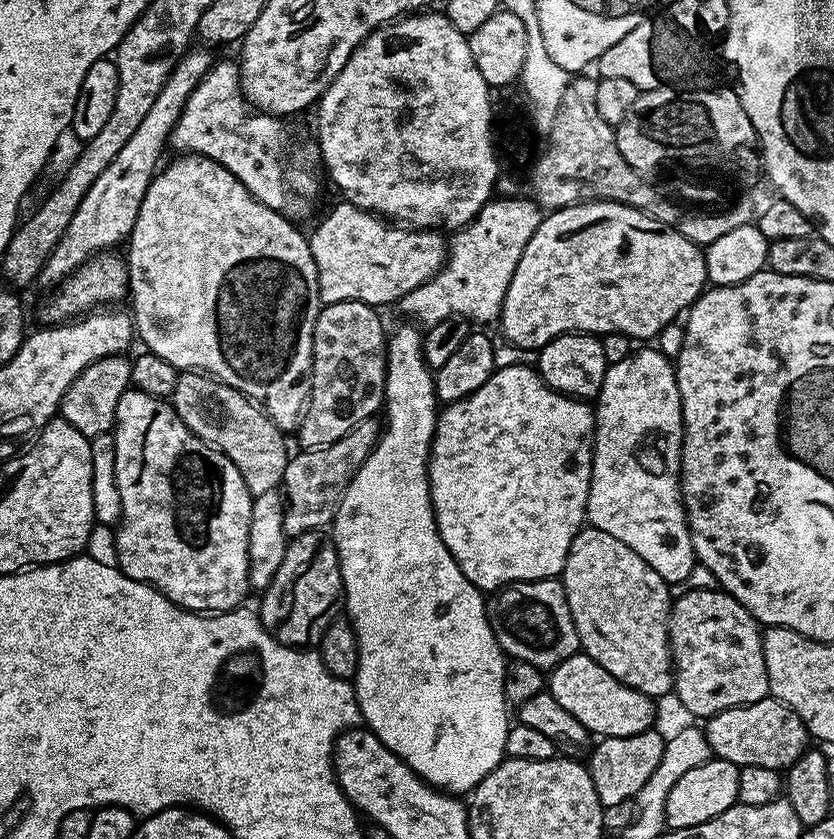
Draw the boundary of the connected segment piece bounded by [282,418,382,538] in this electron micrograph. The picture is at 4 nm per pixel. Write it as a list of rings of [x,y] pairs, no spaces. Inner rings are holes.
[[[379,419],[363,420],[354,426],[354,430],[350,430],[350,434],[338,438],[338,442],[330,442],[330,446],[305,448],[297,451],[297,456],[296,453],[289,455],[282,485],[282,495],[286,501],[284,531],[289,537],[324,530],[331,525],[354,474],[358,474],[362,462],[370,458],[380,440],[381,431]]]

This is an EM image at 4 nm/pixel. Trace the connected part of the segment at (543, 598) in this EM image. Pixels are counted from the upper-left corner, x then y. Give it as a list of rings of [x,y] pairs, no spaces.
[[[559,579],[517,580],[514,584],[505,584],[487,597],[486,607],[500,648],[513,660],[551,670],[581,651],[578,630]]]

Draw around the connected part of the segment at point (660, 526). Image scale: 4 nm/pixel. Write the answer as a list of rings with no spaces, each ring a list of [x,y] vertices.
[[[640,346],[633,350],[629,356],[622,358],[622,362],[609,364],[606,374],[602,378],[600,393],[594,398],[594,411],[596,413],[596,435],[592,442],[592,477],[588,491],[587,523],[598,530],[606,530],[606,534],[614,534],[614,538],[618,538],[618,542],[626,542],[626,546],[630,546],[630,550],[634,550],[634,554],[638,554],[638,558],[646,561],[669,585],[682,582],[690,574],[690,570],[698,564],[698,561],[692,545],[692,532],[688,528],[688,513],[684,506],[680,486],[680,455],[684,445],[684,419],[682,418],[682,402],[678,394],[678,382],[673,361],[669,357],[663,356],[659,347]]]

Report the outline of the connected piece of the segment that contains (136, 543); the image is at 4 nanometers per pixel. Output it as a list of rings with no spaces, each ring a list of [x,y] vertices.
[[[129,390],[118,398],[118,410],[116,411],[116,485],[118,494],[122,498],[122,514],[116,528],[116,541],[118,542],[118,567],[130,578],[134,578],[143,584],[149,584],[151,588],[157,588],[166,599],[174,602],[180,608],[186,608],[190,612],[201,614],[219,614],[230,612],[234,608],[241,607],[245,603],[244,595],[250,592],[248,587],[248,543],[250,542],[250,518],[252,517],[252,501],[254,499],[248,491],[246,482],[242,482],[242,474],[230,458],[226,458],[217,448],[210,447],[204,440],[199,440],[178,418],[178,414],[172,409],[167,399],[151,396],[145,392]]]

